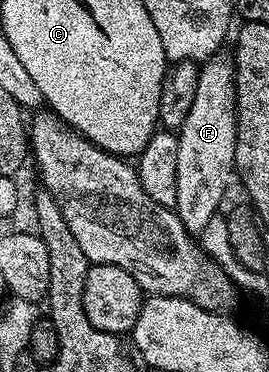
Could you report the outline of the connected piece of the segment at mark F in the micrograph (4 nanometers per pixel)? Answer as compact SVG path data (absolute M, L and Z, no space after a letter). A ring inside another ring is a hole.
M216 53L199 67L193 104L177 131L177 199L174 211L192 235L199 235L218 209L236 170L237 88L232 56Z

